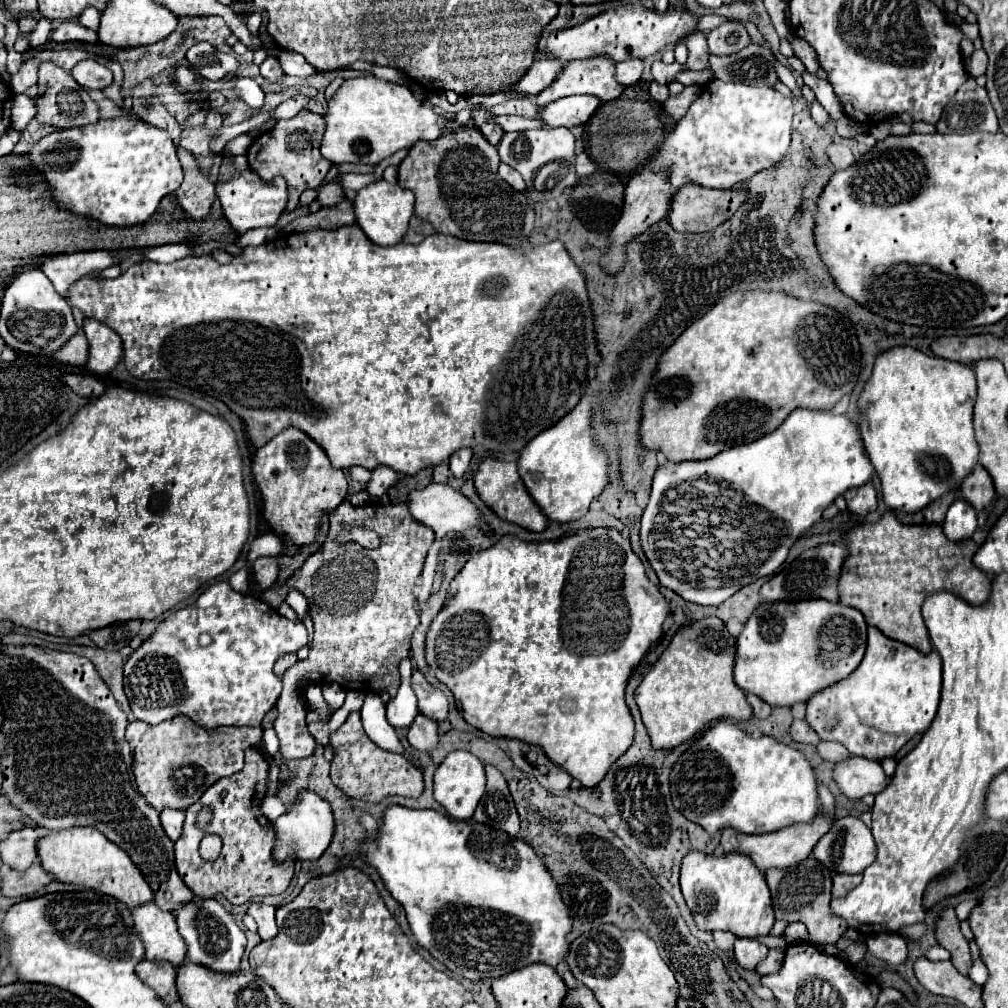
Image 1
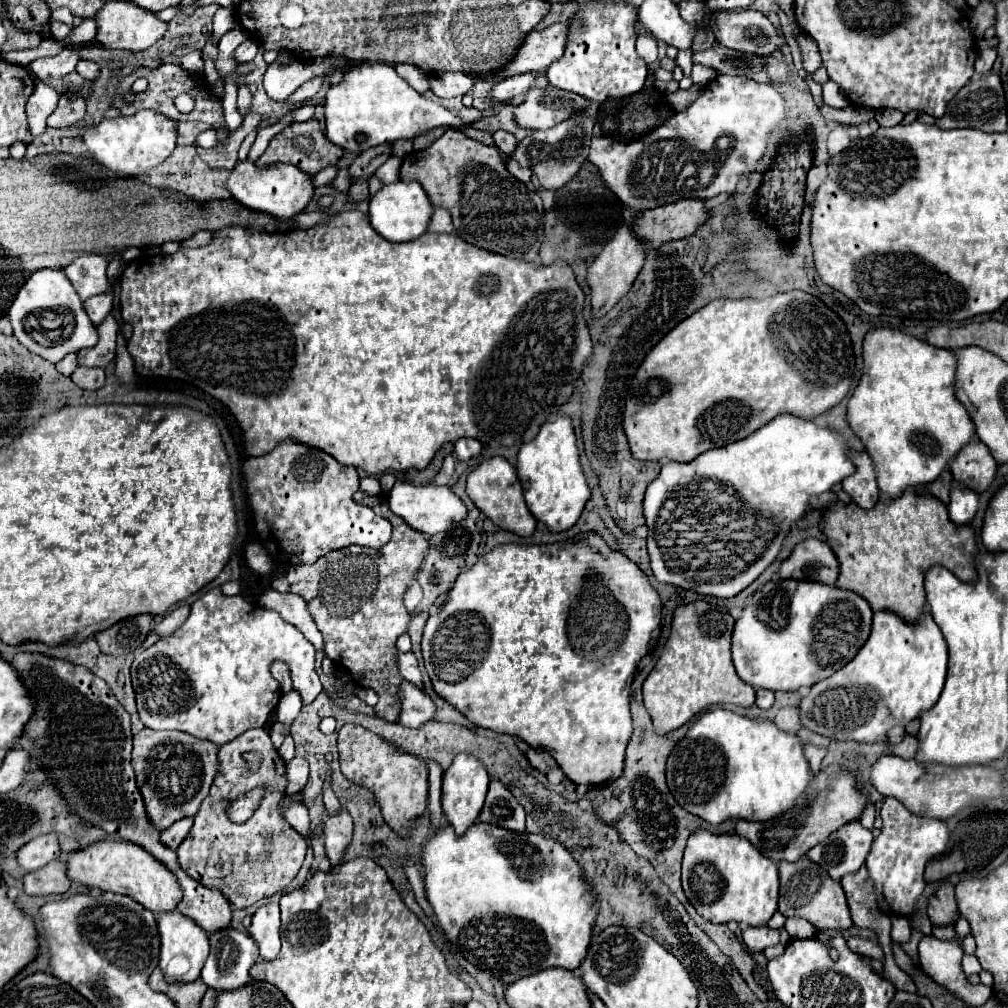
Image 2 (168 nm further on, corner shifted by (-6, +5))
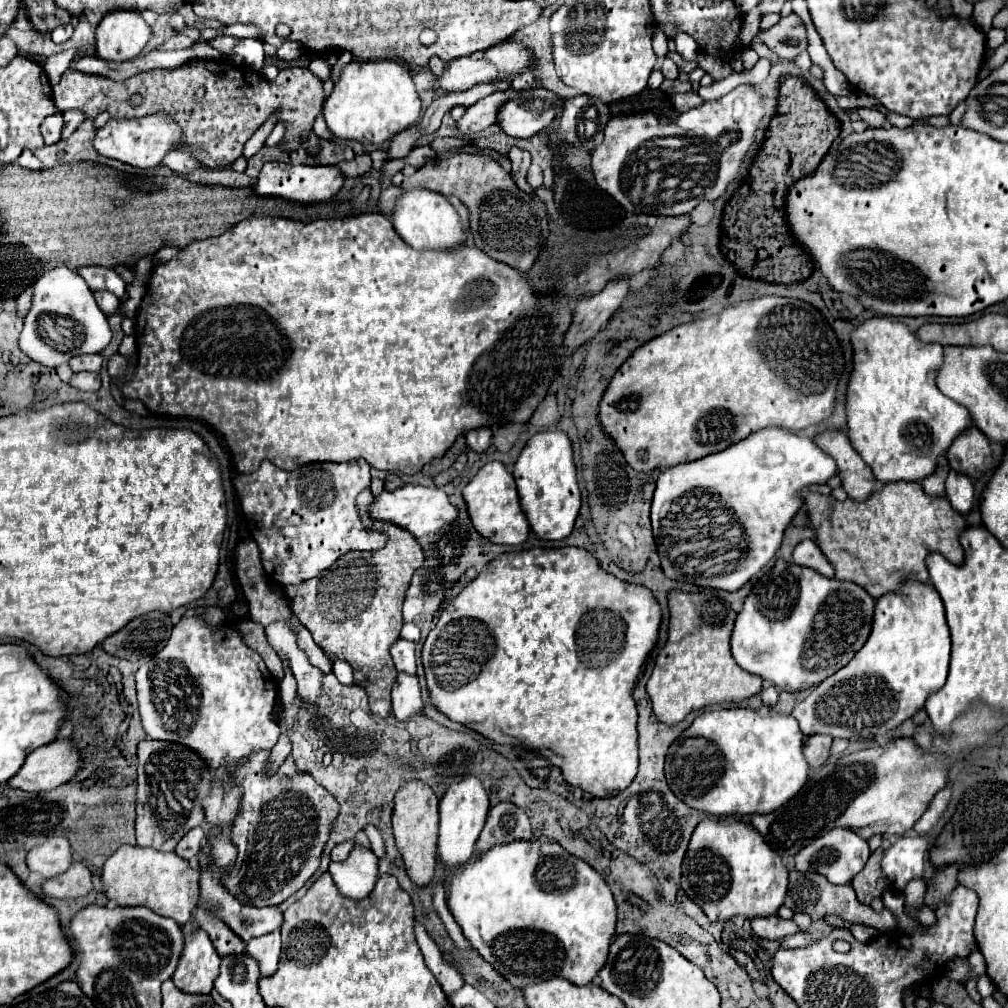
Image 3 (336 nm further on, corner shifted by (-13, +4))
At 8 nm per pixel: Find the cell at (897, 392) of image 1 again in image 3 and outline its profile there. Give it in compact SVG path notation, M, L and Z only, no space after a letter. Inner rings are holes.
M886 317L866 319L852 331L850 345L854 357L846 389L846 417L852 447L866 461L866 465L870 465L876 481L880 483L922 481L936 469L936 459L946 453L950 443L972 423L968 409L942 395L934 383L942 365L942 345L922 343L904 323L896 323Z

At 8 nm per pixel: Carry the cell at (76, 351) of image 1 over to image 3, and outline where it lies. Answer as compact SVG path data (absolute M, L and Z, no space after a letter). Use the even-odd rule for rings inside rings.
M78 355L78 357L72 357L68 365L74 373L78 373L78 371L98 373L102 367L102 355Z

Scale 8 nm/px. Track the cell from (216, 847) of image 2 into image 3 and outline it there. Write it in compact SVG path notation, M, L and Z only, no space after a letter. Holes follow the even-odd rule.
M260 751L258 755L252 755L246 765L242 765L236 771L236 781L244 787L242 797L242 817L236 819L232 827L232 841L238 847L238 861L234 865L234 871L230 871L224 877L224 887L234 893L234 897L246 905L254 907L268 907L268 905L280 905L290 895L294 895L320 867L322 851L328 843L328 837L332 833L334 821L338 817L340 805L338 801L322 787L318 785L308 773L298 773L292 757L288 757L280 771L274 777L264 777L262 771L268 763L268 751Z

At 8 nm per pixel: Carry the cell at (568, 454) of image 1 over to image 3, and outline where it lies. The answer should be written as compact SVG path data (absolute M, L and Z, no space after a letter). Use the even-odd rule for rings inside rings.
M544 431L530 437L512 471L520 495L520 507L538 539L560 541L574 529L580 511L580 489L572 459L572 443L564 431Z

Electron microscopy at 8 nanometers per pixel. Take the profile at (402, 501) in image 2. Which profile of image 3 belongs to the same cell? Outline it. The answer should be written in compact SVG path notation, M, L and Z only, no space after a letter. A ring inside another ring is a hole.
M404 485L394 491L382 491L370 503L368 515L372 521L390 521L402 529L406 529L416 539L436 533L444 525L452 523L458 515L456 507L448 501L448 495L440 487L418 487L418 485Z

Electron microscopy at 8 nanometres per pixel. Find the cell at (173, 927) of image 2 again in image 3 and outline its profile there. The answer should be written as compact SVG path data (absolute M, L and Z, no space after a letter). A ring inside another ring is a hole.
M188 925L184 927L184 953L178 963L178 969L172 975L172 981L178 989L186 993L210 995L214 989L214 979L218 977L220 957L208 937L206 931L192 931Z

